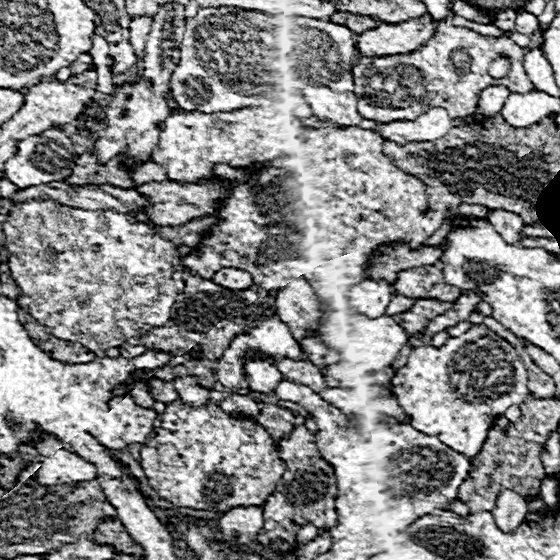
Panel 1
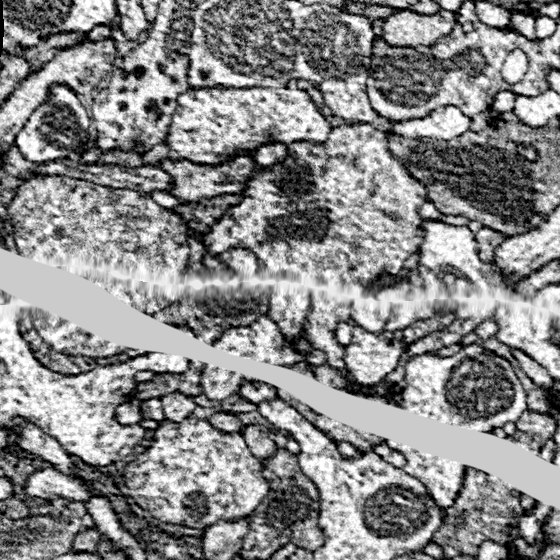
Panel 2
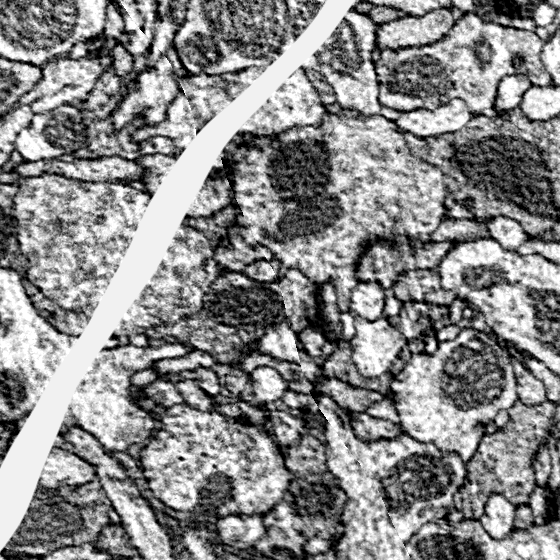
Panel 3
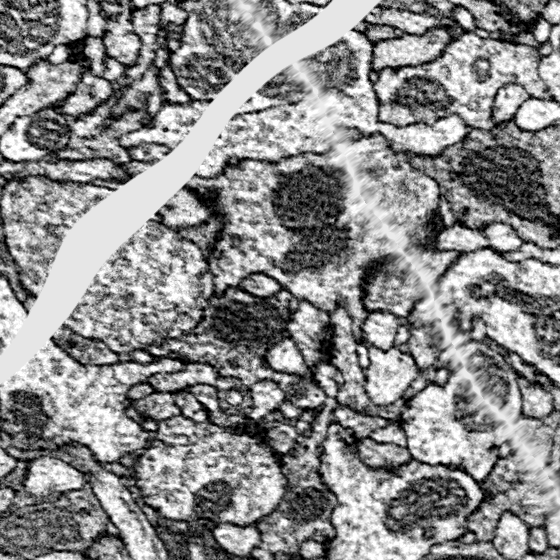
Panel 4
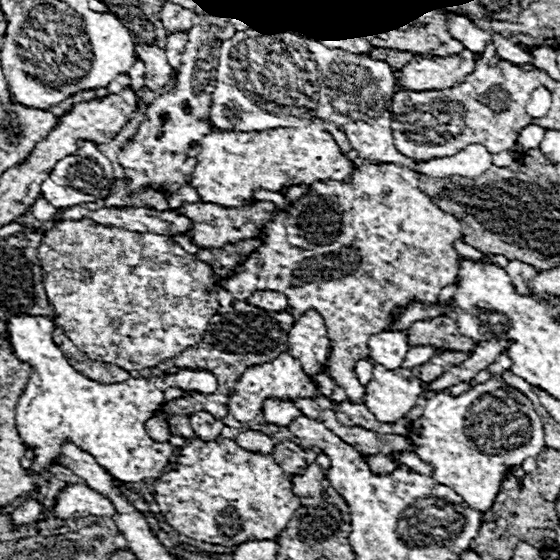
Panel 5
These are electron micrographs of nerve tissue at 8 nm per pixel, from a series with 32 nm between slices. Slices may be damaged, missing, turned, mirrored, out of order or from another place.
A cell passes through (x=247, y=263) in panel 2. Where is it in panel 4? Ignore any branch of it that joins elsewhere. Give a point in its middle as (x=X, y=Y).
(x=261, y=286)

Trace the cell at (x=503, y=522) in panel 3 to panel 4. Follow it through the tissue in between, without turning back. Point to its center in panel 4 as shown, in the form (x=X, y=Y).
(x=512, y=538)

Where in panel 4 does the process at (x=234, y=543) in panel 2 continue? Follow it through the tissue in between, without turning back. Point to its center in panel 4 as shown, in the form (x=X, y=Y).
(x=235, y=539)

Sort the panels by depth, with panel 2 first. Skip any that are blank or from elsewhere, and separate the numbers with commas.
2, 5, 1, 3, 4

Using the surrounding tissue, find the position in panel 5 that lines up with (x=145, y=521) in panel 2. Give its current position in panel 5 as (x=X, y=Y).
(x=179, y=538)

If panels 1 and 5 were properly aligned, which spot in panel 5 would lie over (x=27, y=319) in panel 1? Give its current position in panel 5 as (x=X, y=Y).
(x=62, y=340)

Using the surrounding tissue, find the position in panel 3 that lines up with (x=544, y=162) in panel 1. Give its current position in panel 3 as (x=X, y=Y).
(x=544, y=170)

